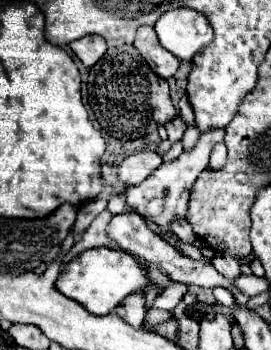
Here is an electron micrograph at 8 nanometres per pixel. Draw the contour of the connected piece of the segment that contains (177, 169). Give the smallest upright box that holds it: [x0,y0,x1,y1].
[124,129,224,249]

